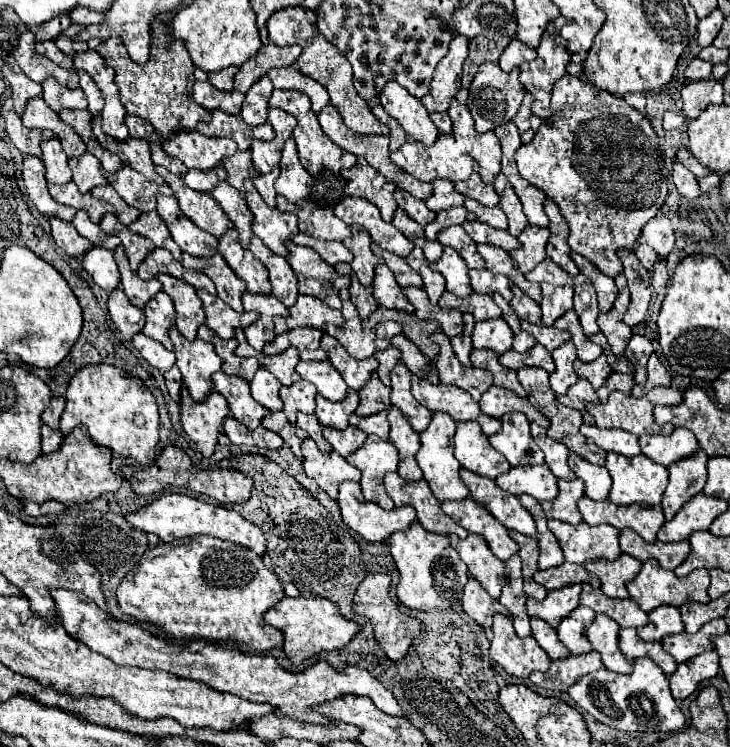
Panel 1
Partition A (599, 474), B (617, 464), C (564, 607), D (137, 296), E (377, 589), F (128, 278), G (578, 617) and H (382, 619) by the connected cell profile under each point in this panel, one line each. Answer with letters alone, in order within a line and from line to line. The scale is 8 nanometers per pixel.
A
B
C
D F
E H
G

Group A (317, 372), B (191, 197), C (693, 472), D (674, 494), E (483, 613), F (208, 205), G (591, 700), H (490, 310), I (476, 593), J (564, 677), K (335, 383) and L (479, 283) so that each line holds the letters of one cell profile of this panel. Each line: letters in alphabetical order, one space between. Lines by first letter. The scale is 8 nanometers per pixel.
A K
B F
C D
E I
G
H
J
L

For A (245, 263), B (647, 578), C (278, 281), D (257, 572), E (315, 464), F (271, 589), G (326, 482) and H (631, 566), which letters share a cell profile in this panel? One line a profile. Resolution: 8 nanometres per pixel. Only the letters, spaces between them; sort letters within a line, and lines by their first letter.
A
B
C
D F
E G
H

